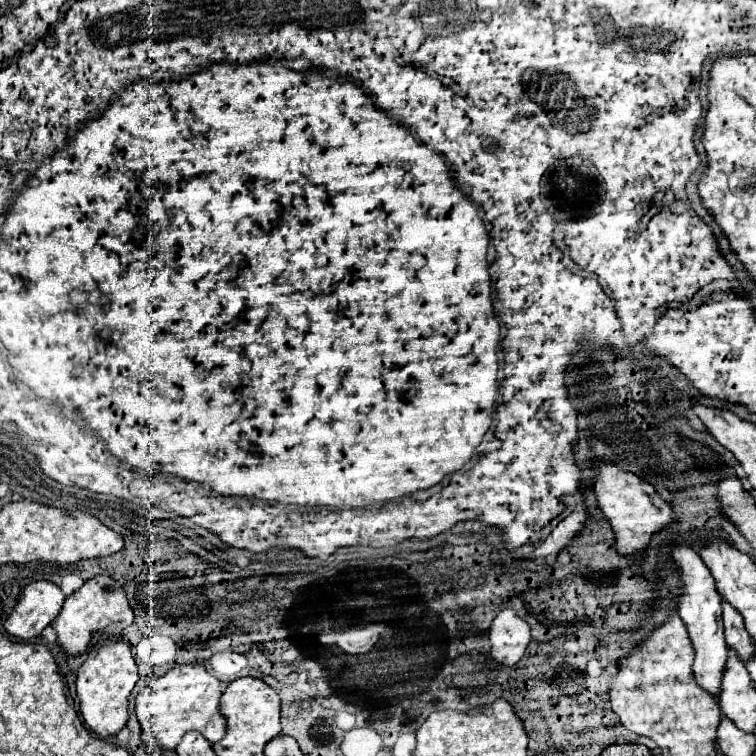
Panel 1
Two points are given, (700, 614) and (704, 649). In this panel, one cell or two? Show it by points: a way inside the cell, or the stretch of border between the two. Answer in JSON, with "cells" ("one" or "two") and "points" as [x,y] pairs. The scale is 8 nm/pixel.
{"cells":"one","points":[[707,631]]}

